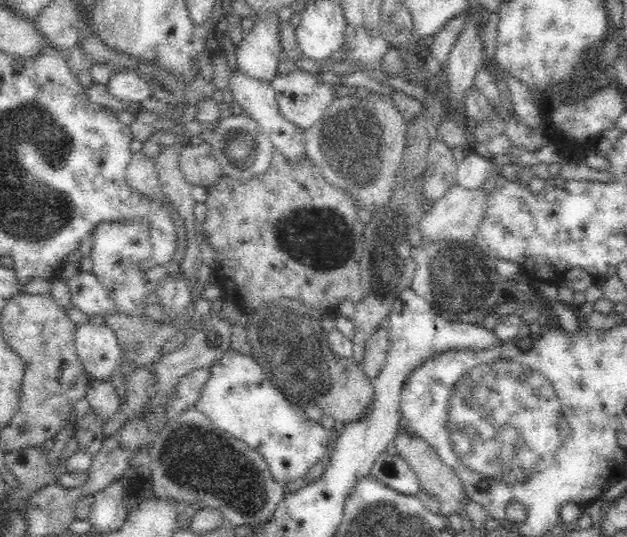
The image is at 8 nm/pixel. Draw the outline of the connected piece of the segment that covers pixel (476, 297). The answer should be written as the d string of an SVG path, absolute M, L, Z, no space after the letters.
M438 242L438 246L422 244L414 248L414 260L418 264L416 276L412 282L412 290L422 296L430 308L448 322L476 322L480 324L482 318L506 304L510 296L502 292L500 284L502 278L496 272L496 260L484 250L480 250L474 242Z

